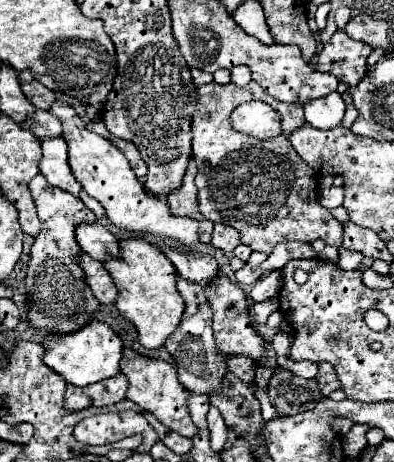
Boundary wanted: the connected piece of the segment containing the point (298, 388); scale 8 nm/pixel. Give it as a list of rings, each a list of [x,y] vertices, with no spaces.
[[[282,365],[272,367],[272,371],[274,375],[268,381],[266,393],[270,395],[270,403],[280,411],[280,415],[310,411],[322,399],[322,391],[318,391],[316,379],[298,377]]]

